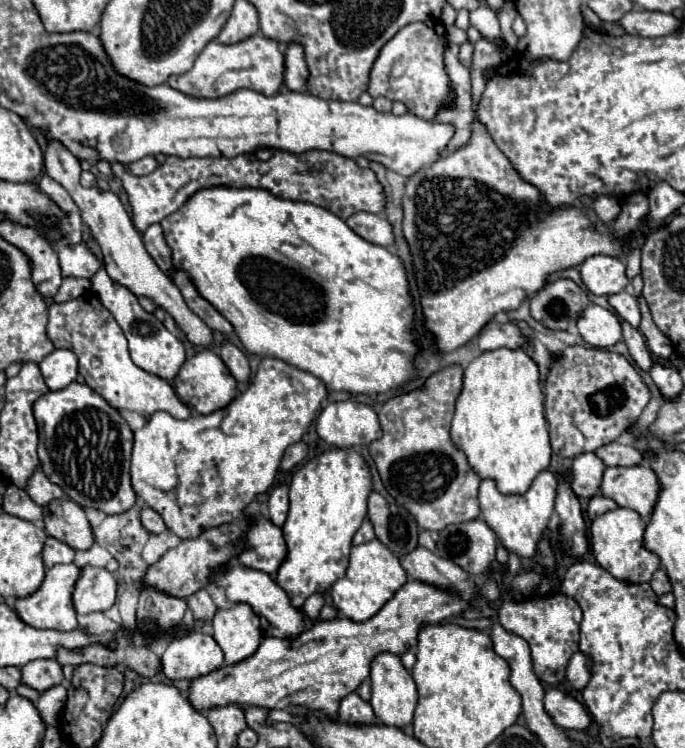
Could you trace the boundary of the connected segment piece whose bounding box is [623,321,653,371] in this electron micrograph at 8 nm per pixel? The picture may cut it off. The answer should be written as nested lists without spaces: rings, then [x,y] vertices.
[[[623,321],[623,341],[627,343],[629,355],[633,357],[633,361],[635,361],[643,371],[649,371],[651,365],[653,365],[653,355],[651,355],[651,351],[647,349],[645,339],[643,339],[643,335],[639,333],[639,329],[631,327],[627,321]]]

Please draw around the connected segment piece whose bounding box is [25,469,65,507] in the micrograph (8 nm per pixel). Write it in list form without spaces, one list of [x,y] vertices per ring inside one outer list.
[[[35,469],[27,481],[25,491],[29,493],[29,497],[37,503],[37,505],[47,505],[53,499],[63,499],[65,493],[61,491],[61,487],[57,487],[55,483],[51,483],[47,479],[47,475],[41,469]]]

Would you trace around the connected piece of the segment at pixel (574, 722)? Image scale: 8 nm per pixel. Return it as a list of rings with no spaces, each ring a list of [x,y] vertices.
[[[549,689],[545,693],[545,709],[563,729],[585,731],[591,725],[591,715],[587,709],[573,695],[561,689]]]

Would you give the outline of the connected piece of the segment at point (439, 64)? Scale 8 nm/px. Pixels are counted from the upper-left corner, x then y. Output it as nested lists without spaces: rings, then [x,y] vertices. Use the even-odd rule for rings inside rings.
[[[417,21],[405,25],[385,47],[381,49],[373,69],[369,95],[371,97],[389,97],[391,101],[401,101],[407,109],[423,119],[435,119],[437,111],[443,107],[453,107],[455,93],[449,85],[449,77],[443,67],[443,51],[445,51],[445,29],[441,23]]]

